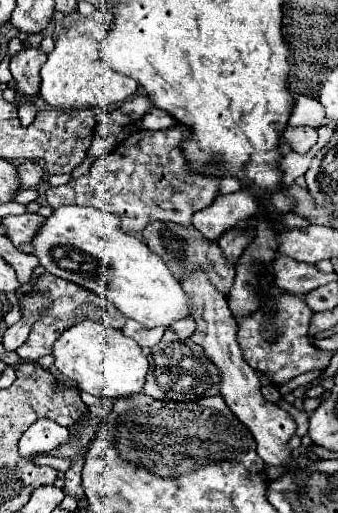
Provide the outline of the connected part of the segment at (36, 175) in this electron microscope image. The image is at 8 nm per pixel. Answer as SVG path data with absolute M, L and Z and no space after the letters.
M25 161L17 167L17 171L19 171L19 179L21 179L23 189L35 187L41 181L43 173L45 173L45 169L37 161Z

